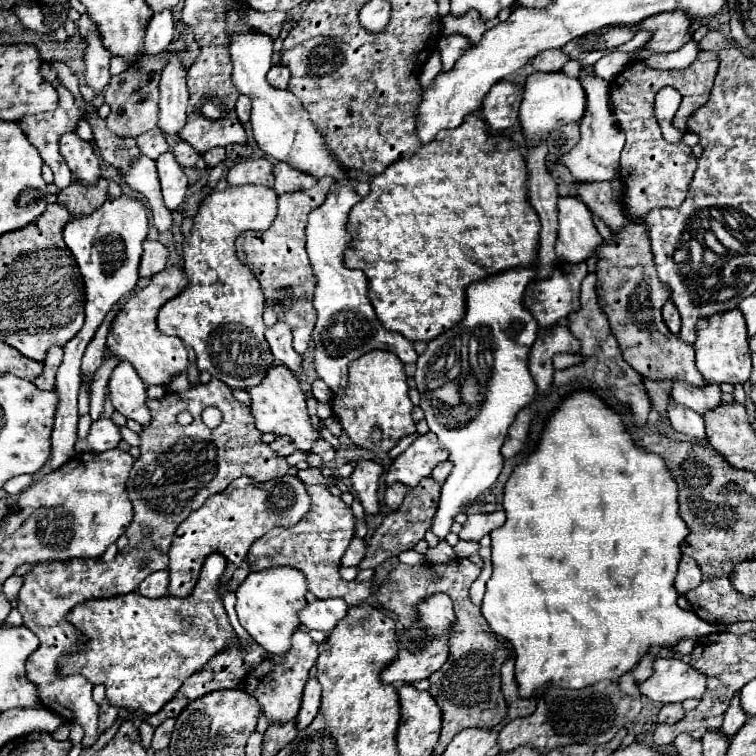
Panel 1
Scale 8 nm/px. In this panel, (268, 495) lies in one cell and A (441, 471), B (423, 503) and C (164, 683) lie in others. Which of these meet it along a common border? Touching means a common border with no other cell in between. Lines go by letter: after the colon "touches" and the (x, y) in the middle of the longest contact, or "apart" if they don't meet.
A: apart
B: apart
C: touches (200, 572)

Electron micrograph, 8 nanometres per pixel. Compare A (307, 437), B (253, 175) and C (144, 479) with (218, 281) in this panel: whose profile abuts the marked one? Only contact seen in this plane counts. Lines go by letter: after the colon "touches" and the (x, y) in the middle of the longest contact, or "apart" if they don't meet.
A: touches (262, 377)
B: touches (251, 184)
C: touches (222, 382)

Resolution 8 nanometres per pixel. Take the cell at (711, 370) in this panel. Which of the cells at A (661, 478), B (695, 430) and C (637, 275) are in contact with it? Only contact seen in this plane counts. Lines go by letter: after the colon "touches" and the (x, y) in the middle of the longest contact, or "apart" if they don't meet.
A: apart
B: apart
C: touches (695, 364)

